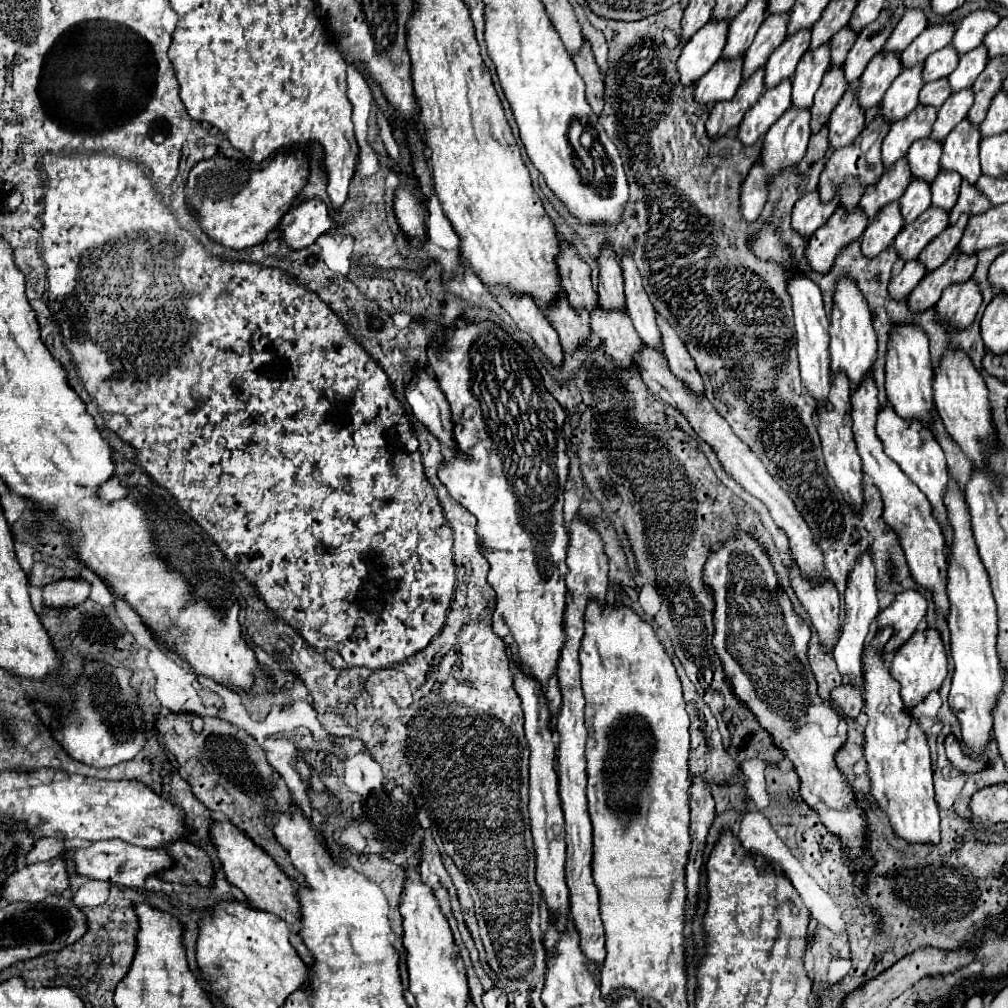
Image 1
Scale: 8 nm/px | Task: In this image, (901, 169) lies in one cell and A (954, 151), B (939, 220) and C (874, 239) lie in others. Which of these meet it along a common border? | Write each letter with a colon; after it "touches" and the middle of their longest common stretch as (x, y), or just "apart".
A: apart
B: apart
C: touches (883, 208)

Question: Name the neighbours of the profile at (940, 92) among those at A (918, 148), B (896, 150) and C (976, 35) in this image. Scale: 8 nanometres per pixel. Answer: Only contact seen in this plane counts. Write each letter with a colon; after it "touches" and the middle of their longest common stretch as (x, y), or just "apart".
A: apart
B: touches (928, 104)
C: apart

